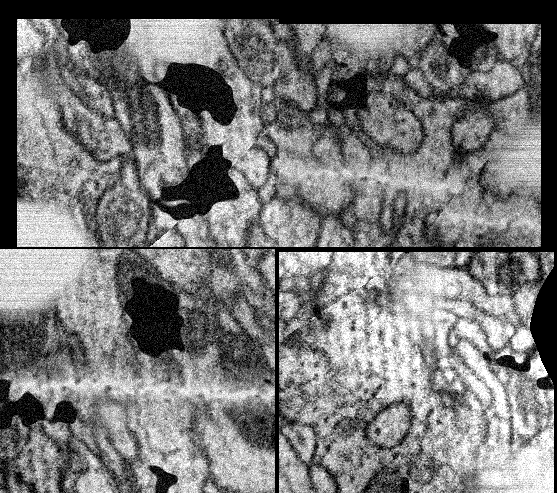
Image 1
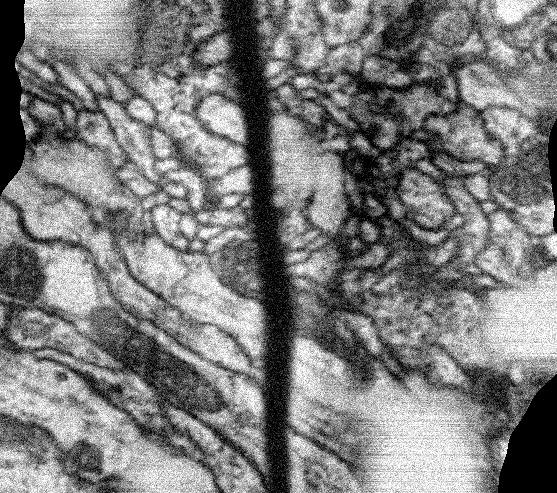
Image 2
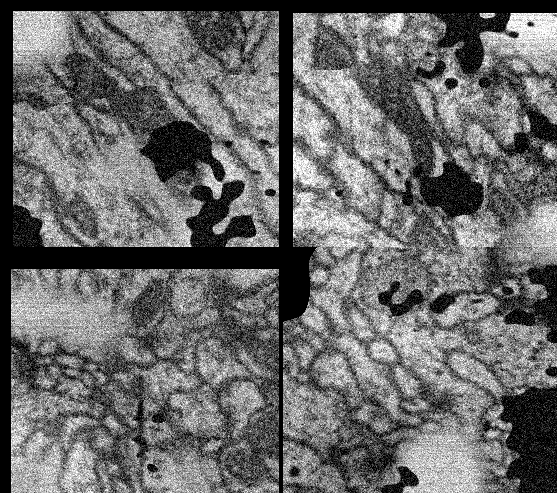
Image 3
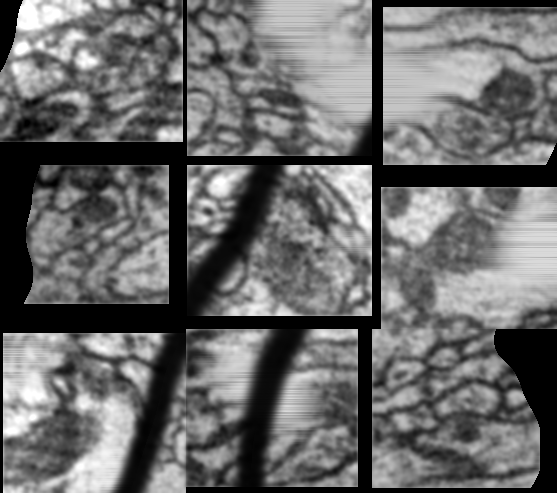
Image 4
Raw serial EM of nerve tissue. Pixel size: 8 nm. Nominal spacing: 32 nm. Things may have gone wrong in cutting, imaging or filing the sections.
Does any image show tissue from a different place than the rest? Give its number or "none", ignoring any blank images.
none

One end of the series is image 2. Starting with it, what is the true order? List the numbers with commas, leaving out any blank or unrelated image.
2, 3, 4, 1

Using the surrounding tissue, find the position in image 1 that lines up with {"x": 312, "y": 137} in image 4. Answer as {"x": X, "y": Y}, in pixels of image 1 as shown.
{"x": 359, "y": 237}

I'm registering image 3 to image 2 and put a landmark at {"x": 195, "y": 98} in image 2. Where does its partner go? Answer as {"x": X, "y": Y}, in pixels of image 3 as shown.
{"x": 441, "y": 349}

